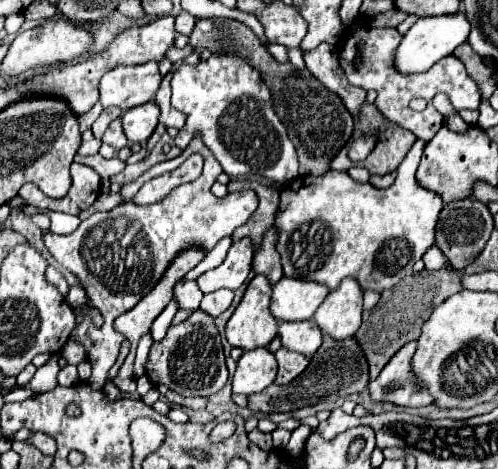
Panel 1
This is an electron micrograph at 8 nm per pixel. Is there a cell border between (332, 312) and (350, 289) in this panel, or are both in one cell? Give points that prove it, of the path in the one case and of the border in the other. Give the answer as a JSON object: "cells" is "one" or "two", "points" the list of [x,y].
{"cells":"one","points":[[340,298]]}

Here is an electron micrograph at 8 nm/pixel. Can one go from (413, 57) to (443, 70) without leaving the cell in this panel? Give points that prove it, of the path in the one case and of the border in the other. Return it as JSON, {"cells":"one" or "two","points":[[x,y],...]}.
{"cells":"two","points":[[402,36],[393,56],[393,66],[402,75],[417,75],[418,73],[428,72],[439,60],[442,60],[445,56],[453,55]]}

